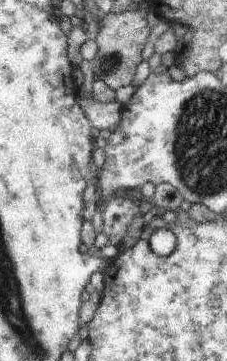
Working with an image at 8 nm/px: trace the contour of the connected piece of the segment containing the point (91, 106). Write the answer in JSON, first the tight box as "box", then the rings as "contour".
{"box":[77,91,121,132],"contour":[[[80,91],[78,92],[77,102],[94,127],[95,132],[100,129],[109,129],[111,132],[115,130],[121,116],[120,103],[103,104],[96,99],[89,100],[86,96],[80,96]]]}

